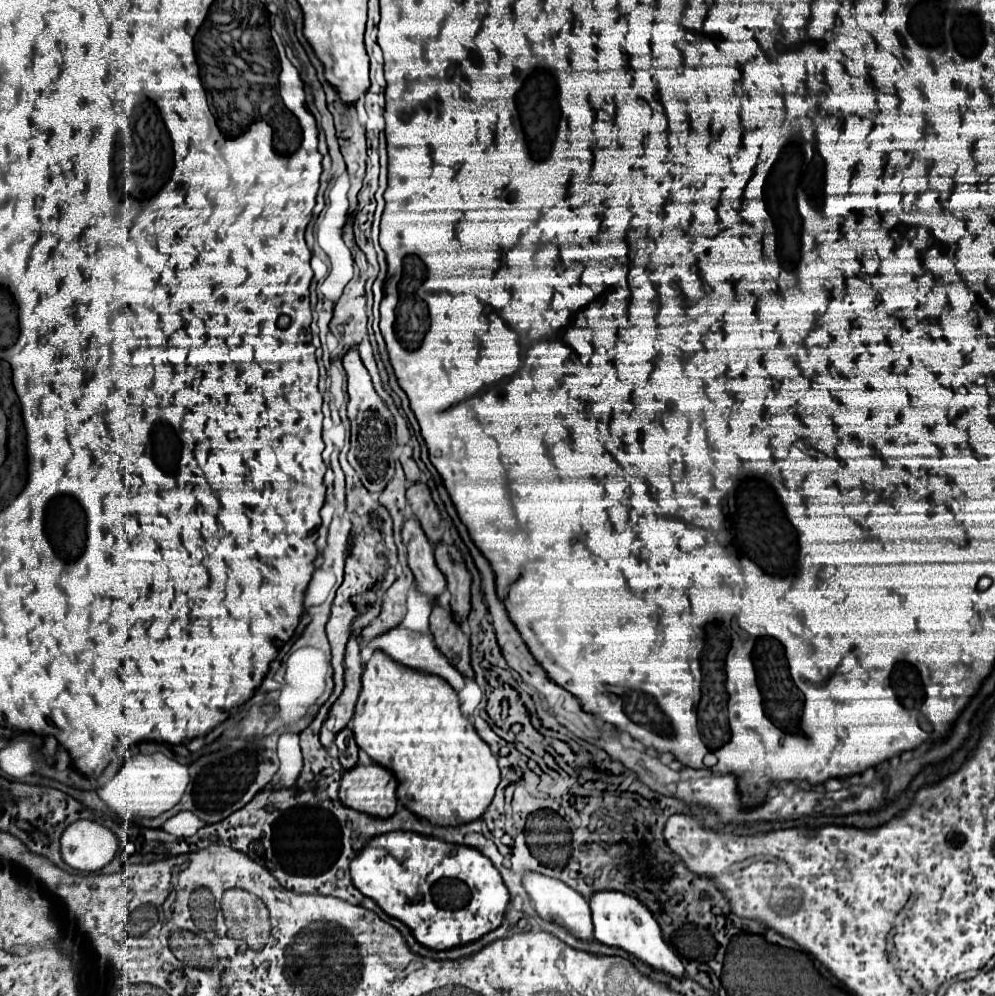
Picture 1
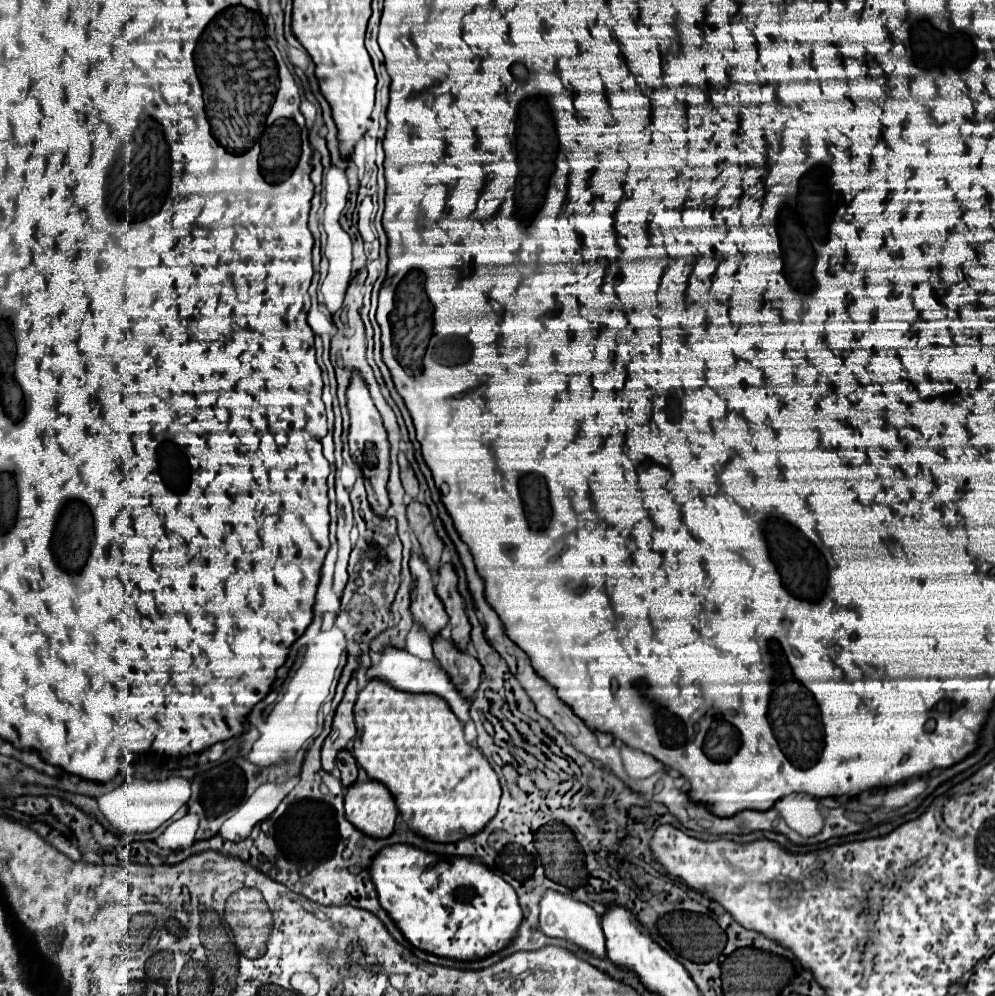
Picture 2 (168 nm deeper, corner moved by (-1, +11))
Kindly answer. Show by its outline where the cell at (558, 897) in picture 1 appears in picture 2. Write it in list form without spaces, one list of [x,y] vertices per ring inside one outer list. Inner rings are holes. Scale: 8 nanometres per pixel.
[[[547,890],[543,900],[541,900],[539,928],[549,938],[565,938],[565,940],[577,944],[579,948],[583,948],[585,952],[589,952],[597,958],[607,958],[605,936],[603,936],[603,930],[601,930],[599,916],[595,916],[595,910],[587,908],[587,904],[579,904],[577,900],[571,900],[571,896],[563,896],[559,892]]]

